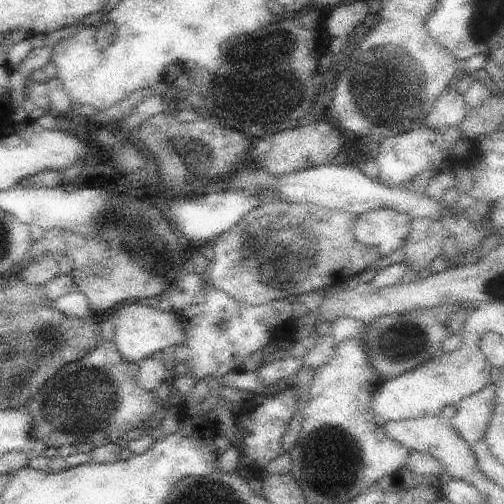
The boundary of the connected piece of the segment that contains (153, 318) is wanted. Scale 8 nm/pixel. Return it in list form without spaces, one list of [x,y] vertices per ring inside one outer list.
[[[139,301],[123,303],[112,313],[115,325],[115,343],[124,360],[138,365],[146,358],[175,349],[186,342],[184,326],[178,313],[140,304]]]

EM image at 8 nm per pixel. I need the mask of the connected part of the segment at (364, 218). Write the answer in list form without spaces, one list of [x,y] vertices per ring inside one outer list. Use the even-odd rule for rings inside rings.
[[[376,208],[358,215],[354,227],[356,240],[375,247],[381,256],[388,256],[404,246],[413,218],[392,208]]]

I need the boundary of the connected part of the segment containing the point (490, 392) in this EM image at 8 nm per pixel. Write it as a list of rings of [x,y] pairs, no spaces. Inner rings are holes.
[[[490,382],[481,391],[467,396],[457,406],[452,424],[464,442],[474,445],[485,438],[497,398],[497,383]]]

